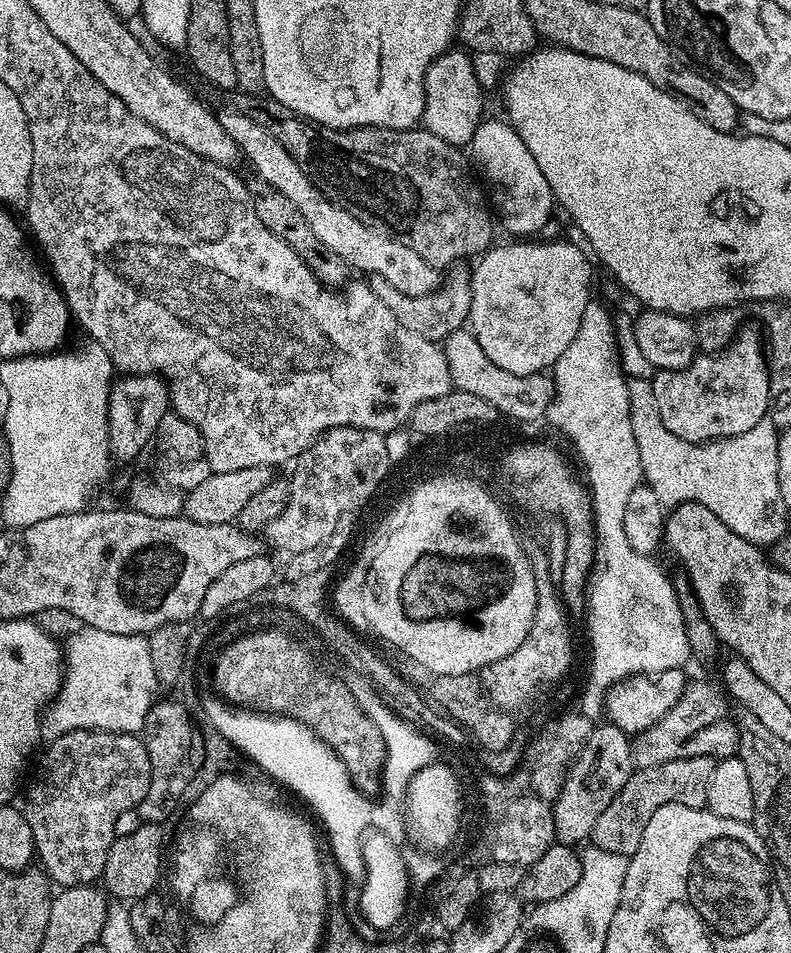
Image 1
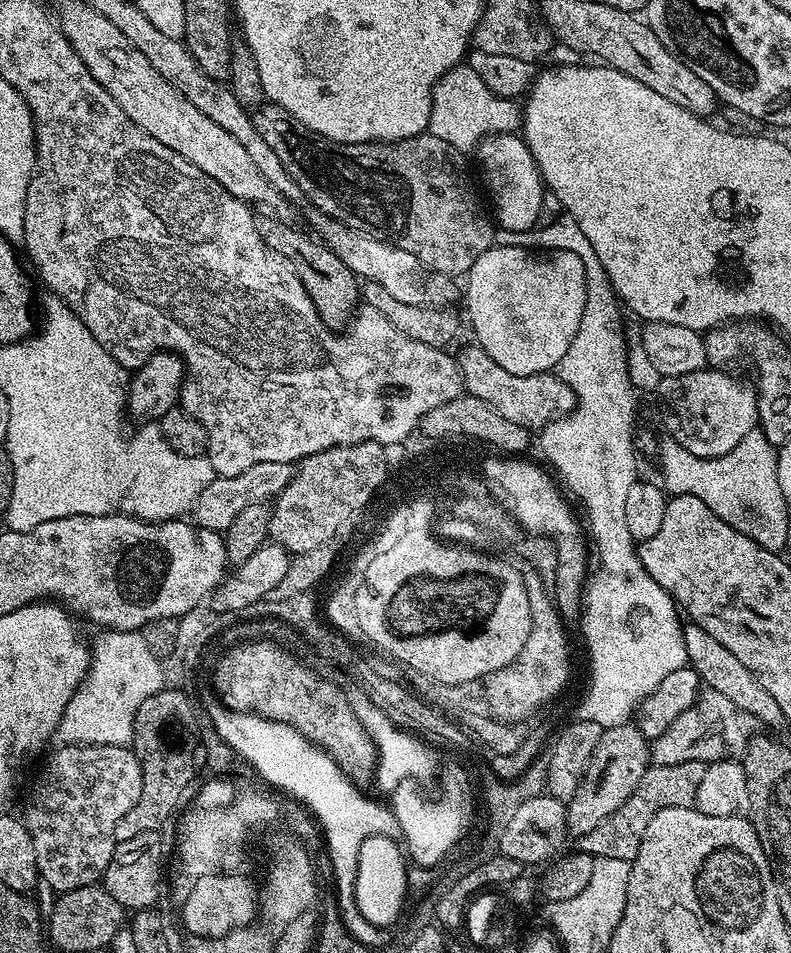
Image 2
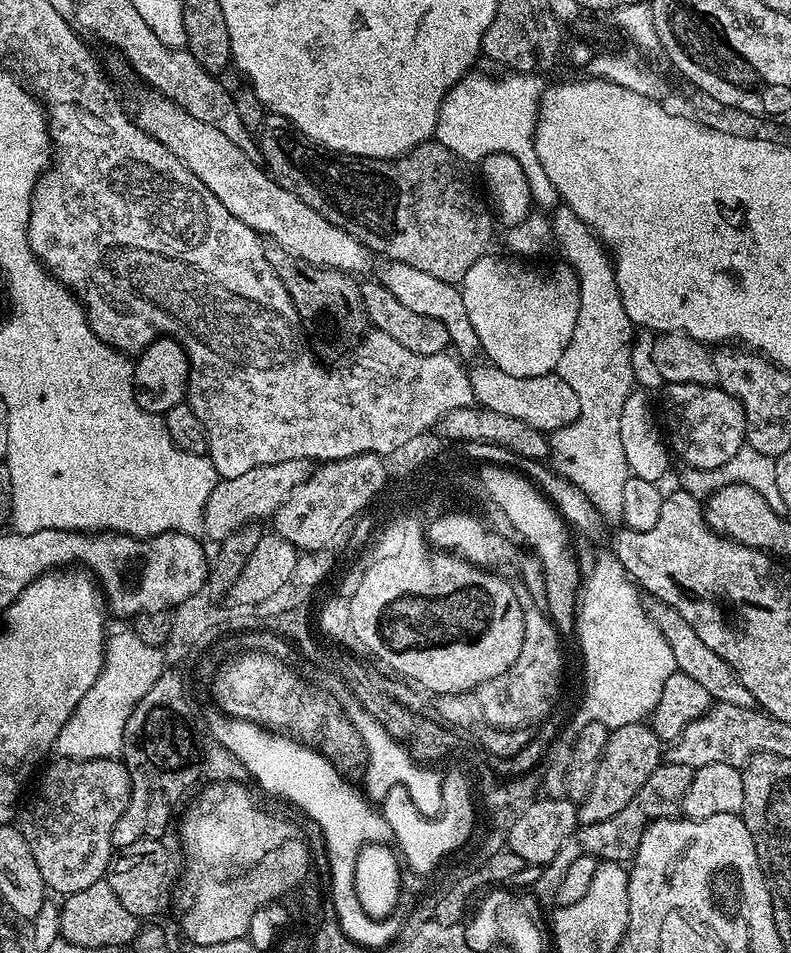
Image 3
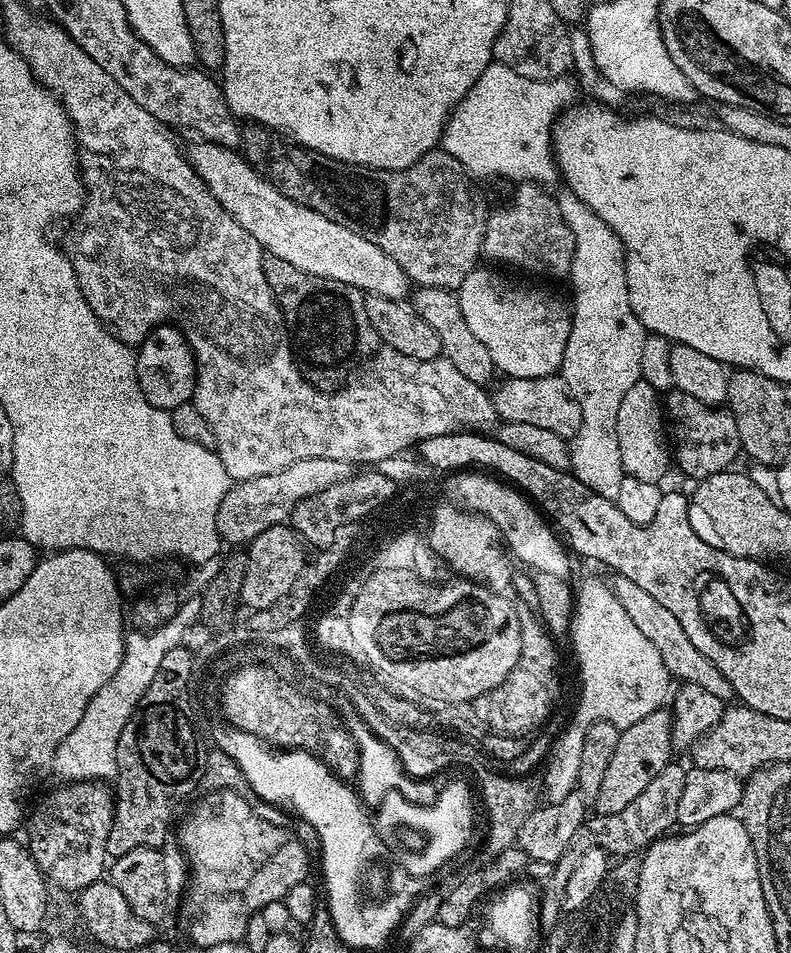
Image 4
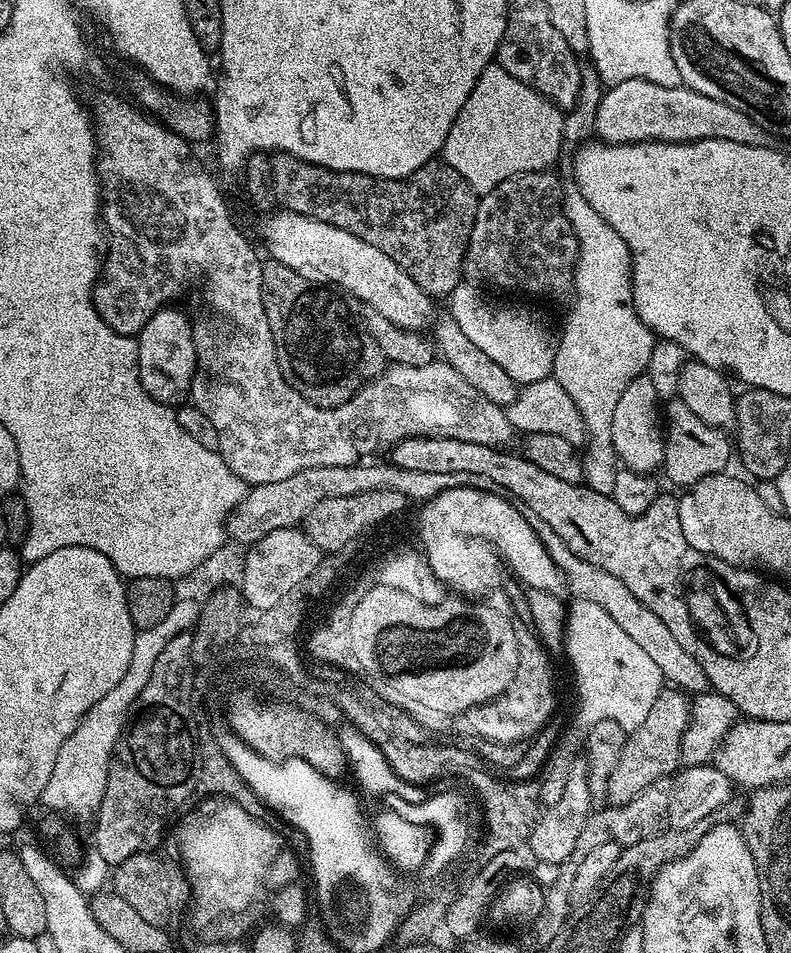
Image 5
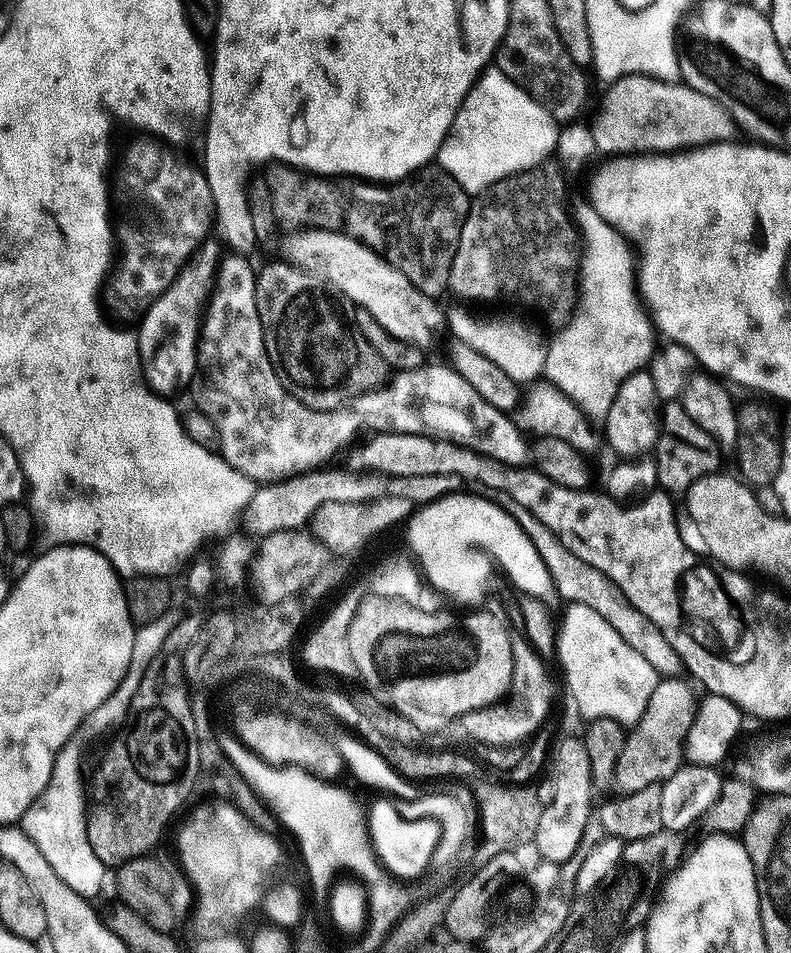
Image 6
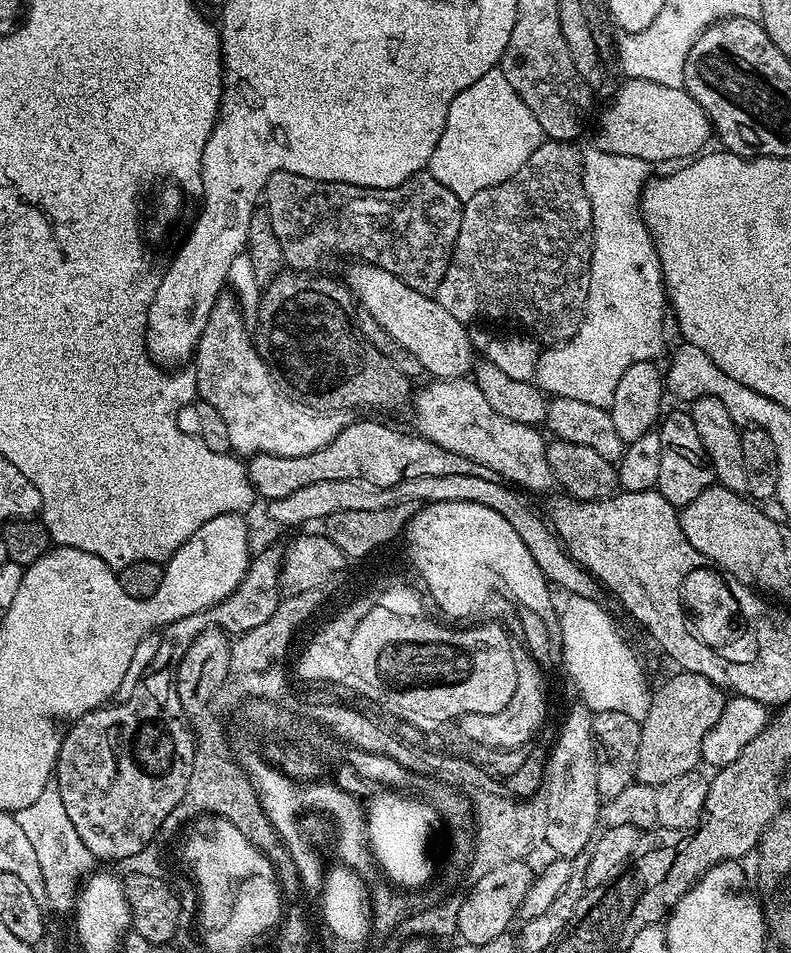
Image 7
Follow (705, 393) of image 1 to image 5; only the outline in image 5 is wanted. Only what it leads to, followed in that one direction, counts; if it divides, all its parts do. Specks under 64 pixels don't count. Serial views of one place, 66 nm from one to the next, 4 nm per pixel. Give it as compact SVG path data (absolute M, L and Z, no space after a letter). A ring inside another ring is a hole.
M678 398L669 399L667 404L665 458L662 472L668 475L669 482L691 486L702 478L725 471L729 467L728 459L731 456L733 459L734 456L734 444L729 433L723 428L711 428L709 424L702 422L702 418L698 418L698 414L694 414L694 410L690 410L686 402Z

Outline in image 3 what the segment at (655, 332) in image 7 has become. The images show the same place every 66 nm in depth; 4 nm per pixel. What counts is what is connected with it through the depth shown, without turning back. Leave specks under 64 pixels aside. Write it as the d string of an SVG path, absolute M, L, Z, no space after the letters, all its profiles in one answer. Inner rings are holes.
M563 206L551 213L555 243L564 251L563 259L573 268L580 283L578 322L574 322L574 338L562 354L555 375L560 376L578 394L580 413L570 426L550 436L550 464L560 472L600 512L605 521L620 520L622 497L630 471L622 448L622 408L634 390L632 378L632 341L634 325L622 306L618 294L616 268L607 248L590 226Z

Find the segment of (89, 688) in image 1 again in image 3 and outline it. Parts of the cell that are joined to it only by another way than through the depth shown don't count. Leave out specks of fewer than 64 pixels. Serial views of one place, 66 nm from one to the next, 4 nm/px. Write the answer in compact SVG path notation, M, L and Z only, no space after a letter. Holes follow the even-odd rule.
M132 630L116 632L107 637L104 645L104 665L98 682L86 690L86 698L78 702L74 714L62 726L54 749L57 757L65 760L111 760L119 757L124 751L126 722L146 690L158 682L166 670L166 656L159 647L142 642Z

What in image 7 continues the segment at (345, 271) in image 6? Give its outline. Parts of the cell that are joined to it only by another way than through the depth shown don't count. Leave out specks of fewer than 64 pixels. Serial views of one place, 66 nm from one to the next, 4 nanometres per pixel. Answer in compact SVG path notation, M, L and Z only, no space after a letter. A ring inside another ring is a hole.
M363 262L349 264L352 265L348 268L346 287L358 301L359 307L367 312L374 322L378 322L378 326L382 326L386 330L386 334L390 334L390 338L394 338L394 342L398 342L402 346L406 346L406 350L410 350L410 354L414 354L418 358L418 362L422 362L424 371L429 377L438 380L463 380L473 371L474 345L472 338L469 329L462 322L458 322L458 318L454 318L454 314L449 314L432 296L427 296L406 286L406 282L394 278L394 274L390 274L378 266Z

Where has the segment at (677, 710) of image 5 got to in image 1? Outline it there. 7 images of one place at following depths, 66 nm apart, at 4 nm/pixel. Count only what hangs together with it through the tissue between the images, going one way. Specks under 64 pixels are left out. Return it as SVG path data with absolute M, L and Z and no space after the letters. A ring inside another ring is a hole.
M604 722L601 728L600 725L593 727L586 746L568 769L568 777L564 780L558 798L552 804L557 841L573 846L583 845L591 837L594 826L605 812L606 806L614 802L618 790L626 786L633 771L632 740L629 733L615 728L611 722Z

